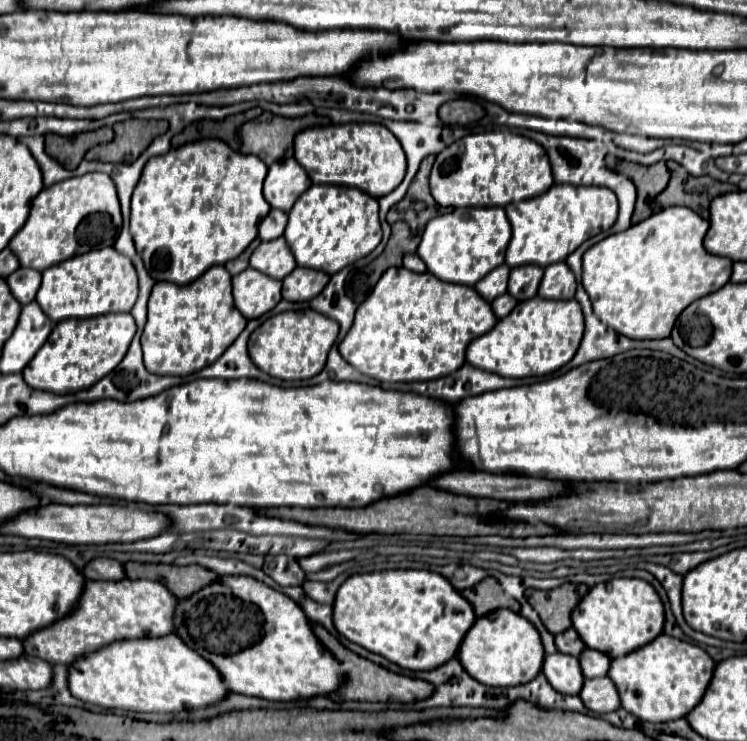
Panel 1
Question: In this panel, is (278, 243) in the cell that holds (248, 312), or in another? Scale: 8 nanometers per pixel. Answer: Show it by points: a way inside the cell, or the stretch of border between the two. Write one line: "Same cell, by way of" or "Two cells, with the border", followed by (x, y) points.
Two cells, with the border (250, 267), (253, 267), (255, 270), (260, 270), (261, 272), (263, 272), (263, 274), (271, 276), (271, 278), (276, 278), (277, 280), (282, 281)

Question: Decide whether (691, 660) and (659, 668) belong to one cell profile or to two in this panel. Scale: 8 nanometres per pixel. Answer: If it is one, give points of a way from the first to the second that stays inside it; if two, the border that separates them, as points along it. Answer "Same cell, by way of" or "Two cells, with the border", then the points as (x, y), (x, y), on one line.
Same cell, by way of (680, 666), (672, 659)

